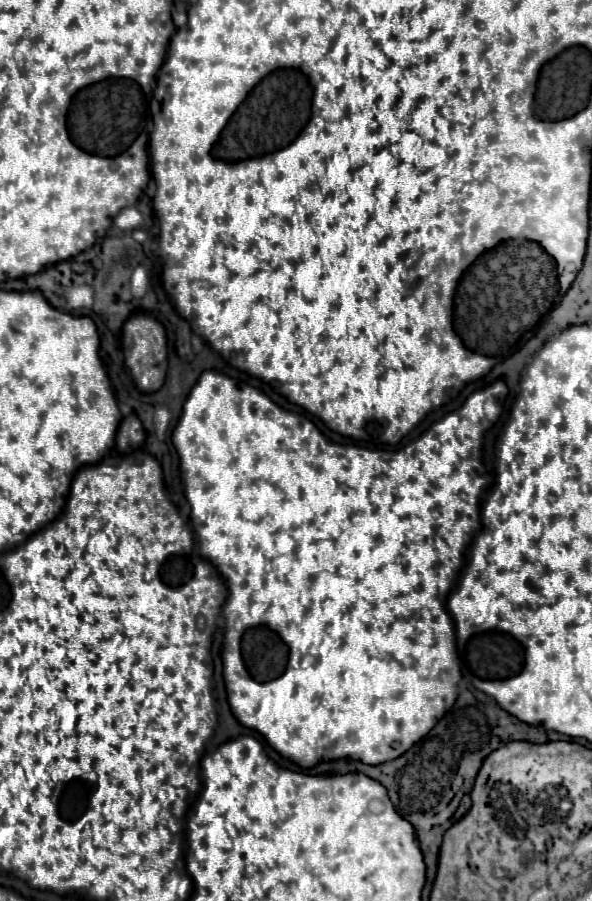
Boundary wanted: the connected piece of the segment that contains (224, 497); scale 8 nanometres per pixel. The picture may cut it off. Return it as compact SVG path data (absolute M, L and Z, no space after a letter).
M205 371L191 389L183 405L183 415L173 429L173 445L179 453L185 497L191 505L189 527L195 535L199 555L217 567L229 591L229 601L223 607L225 641L221 649L227 701L239 723L261 733L265 741L285 759L303 769L335 759L363 761L367 765L387 763L423 739L455 703L461 669L455 649L455 625L447 613L447 597L453 581L459 577L463 549L475 531L479 531L479 497L485 485L485 479L477 473L477 467L481 467L481 439L487 425L497 421L507 393L507 385L499 379L489 387L471 393L465 405L435 423L423 437L407 447L397 451L371 451L363 447L333 447L307 417L277 407L267 395L259 393L251 385L239 383L221 373Z

